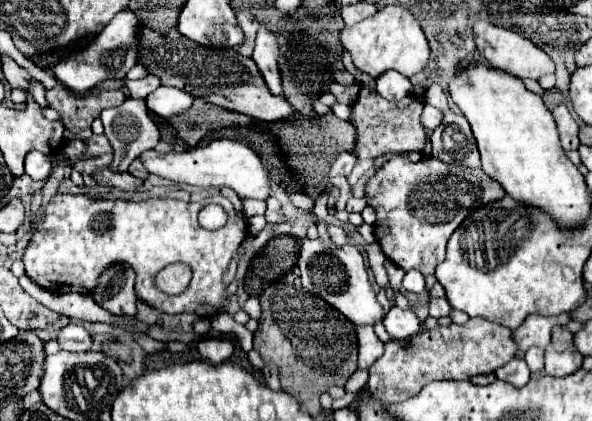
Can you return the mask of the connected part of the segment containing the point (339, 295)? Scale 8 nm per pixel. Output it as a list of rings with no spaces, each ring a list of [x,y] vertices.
[[[303,239],[299,247],[297,267],[303,273],[303,287],[309,293],[319,295],[323,301],[333,305],[339,313],[343,313],[353,325],[375,325],[383,321],[385,311],[377,301],[377,293],[373,291],[363,257],[357,247],[343,245],[333,247],[331,241],[323,239]]]

